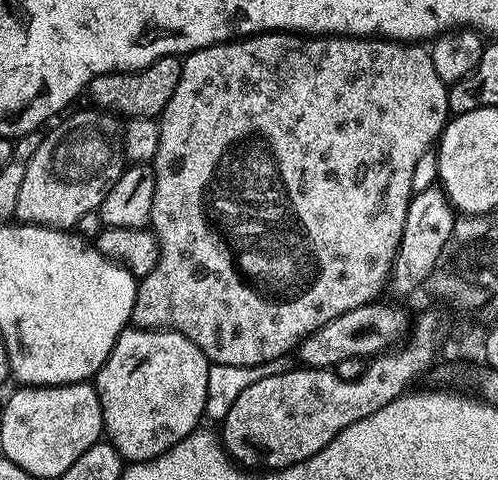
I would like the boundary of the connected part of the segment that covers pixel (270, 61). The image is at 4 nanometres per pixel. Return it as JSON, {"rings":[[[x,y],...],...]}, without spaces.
{"rings":[[[269,32],[244,36],[239,40],[230,42],[219,42],[216,46],[207,46],[187,55],[180,64],[178,88],[174,88],[174,96],[170,96],[170,104],[166,104],[166,108],[158,119],[160,127],[158,148],[150,163],[156,177],[150,229],[160,242],[160,255],[154,272],[150,272],[145,278],[139,279],[134,308],[132,309],[131,325],[141,330],[173,330],[178,332],[189,338],[207,356],[209,363],[254,366],[295,351],[304,339],[310,337],[318,328],[330,324],[330,320],[334,320],[354,308],[365,306],[368,302],[377,301],[383,295],[380,293],[383,292],[384,285],[389,285],[390,275],[393,273],[393,262],[399,252],[403,228],[406,224],[408,202],[413,195],[411,181],[414,177],[415,164],[418,163],[423,154],[429,153],[430,148],[437,145],[440,135],[443,134],[445,126],[450,121],[448,86],[438,76],[438,71],[434,69],[431,53],[425,47],[423,50],[422,47],[423,45],[420,44],[381,40],[376,36],[353,38],[351,36],[301,36],[295,32]]]}

